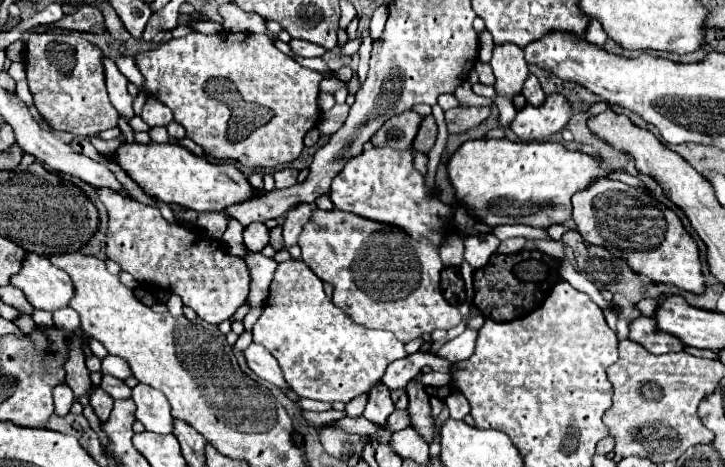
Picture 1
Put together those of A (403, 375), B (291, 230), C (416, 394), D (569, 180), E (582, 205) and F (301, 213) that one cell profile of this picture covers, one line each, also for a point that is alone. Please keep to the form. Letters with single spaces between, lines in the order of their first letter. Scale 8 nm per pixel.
A
B F
C
D
E

